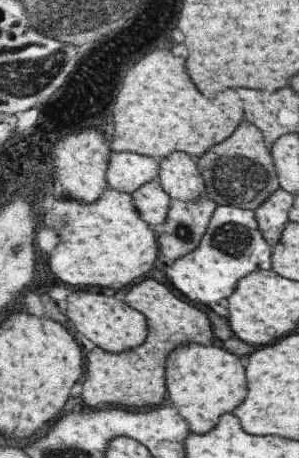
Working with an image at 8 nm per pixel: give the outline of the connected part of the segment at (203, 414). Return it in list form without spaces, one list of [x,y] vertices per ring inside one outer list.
[[[212,344],[176,346],[166,359],[165,376],[168,402],[197,434],[213,430],[219,416],[239,406],[247,394],[245,366],[241,364],[241,358]]]

